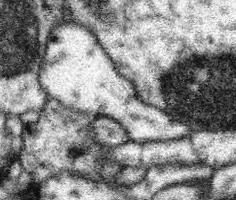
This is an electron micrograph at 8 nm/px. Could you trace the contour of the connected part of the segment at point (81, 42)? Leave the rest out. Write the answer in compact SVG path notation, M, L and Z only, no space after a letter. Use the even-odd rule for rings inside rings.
M67 21L51 31L45 53L38 73L39 82L45 94L60 101L63 107L108 117L119 123L134 142L179 139L193 132L191 125L173 119L169 113L139 99L134 83L117 72L113 61L97 43L93 30L75 21Z

